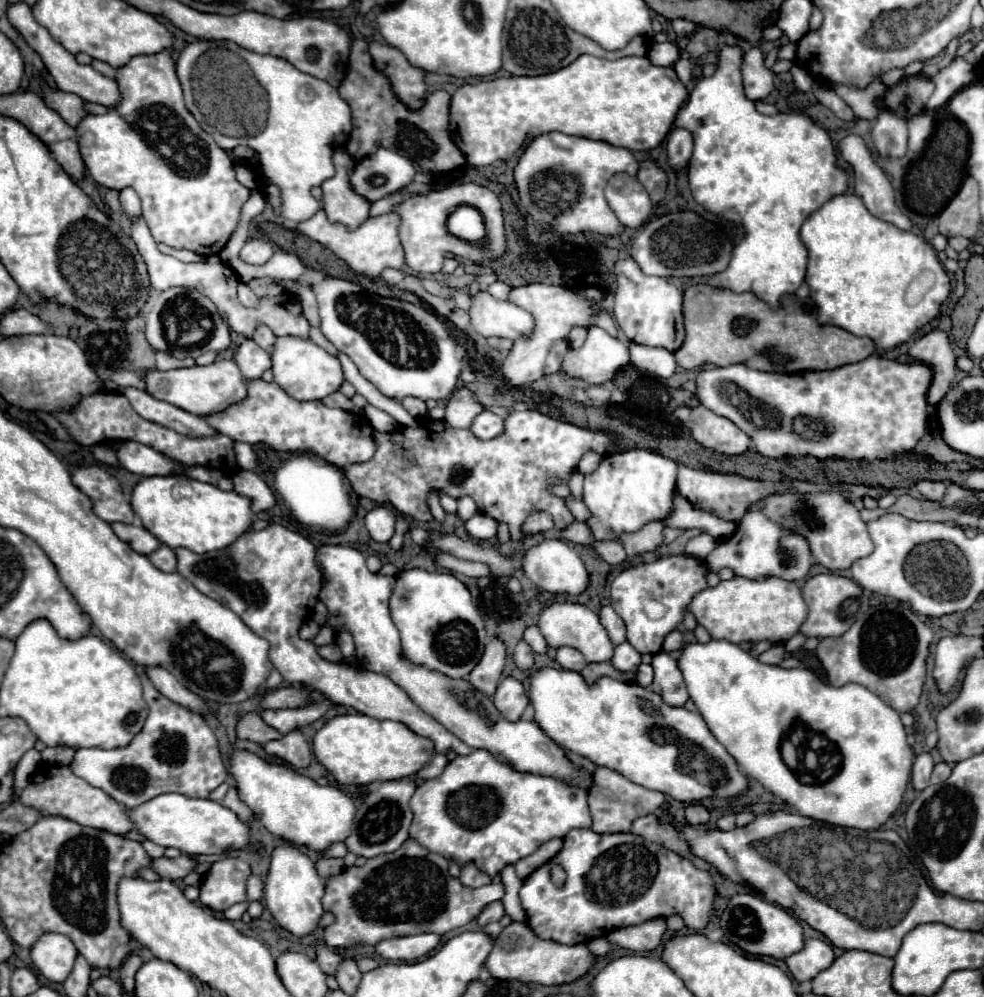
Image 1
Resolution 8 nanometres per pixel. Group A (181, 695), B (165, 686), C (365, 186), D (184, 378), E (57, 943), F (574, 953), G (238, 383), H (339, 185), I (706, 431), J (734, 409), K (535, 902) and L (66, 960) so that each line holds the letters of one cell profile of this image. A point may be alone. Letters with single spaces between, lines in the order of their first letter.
A B
C
D G
E L
F
H
I
J
K

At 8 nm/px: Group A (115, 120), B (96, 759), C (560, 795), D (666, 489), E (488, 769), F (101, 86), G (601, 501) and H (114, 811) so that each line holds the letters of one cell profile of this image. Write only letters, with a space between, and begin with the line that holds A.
A
B
C E
D G
F
H

